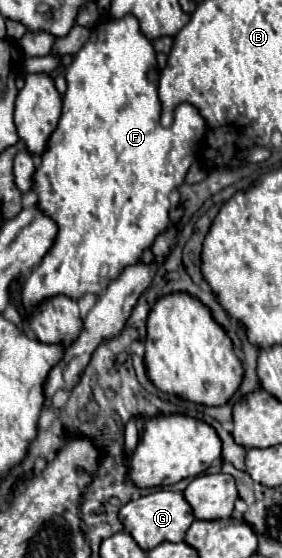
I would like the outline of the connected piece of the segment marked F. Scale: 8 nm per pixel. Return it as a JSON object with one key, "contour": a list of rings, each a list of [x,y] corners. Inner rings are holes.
{"contour":[[[135,16],[99,24],[67,68],[63,114],[33,174],[33,190],[39,198],[37,206],[45,216],[55,220],[59,232],[51,250],[21,286],[25,312],[59,294],[73,300],[79,300],[87,292],[101,294],[109,280],[119,278],[127,266],[137,264],[143,250],[151,248],[155,238],[169,226],[169,196],[185,182],[185,174],[196,160],[195,147],[205,136],[205,122],[195,106],[181,104],[175,110],[173,124],[163,128],[159,122],[161,104],[155,76],[159,76],[159,68],[153,44],[141,34]]]}

